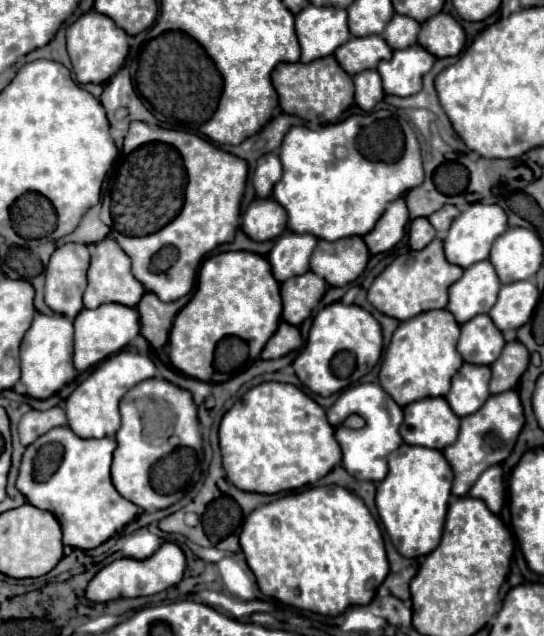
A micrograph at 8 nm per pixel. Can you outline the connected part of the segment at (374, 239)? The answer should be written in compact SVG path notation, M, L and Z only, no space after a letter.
M397 198L397 200L389 202L383 216L377 220L375 228L363 236L371 254L387 252L395 244L399 244L405 234L407 222L409 222L409 210L407 210L405 200Z

